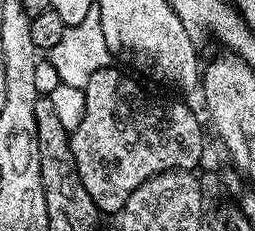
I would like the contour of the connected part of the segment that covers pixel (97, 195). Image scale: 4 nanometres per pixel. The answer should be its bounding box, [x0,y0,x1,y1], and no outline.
[70,65,202,212]

